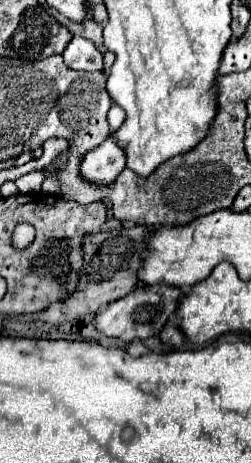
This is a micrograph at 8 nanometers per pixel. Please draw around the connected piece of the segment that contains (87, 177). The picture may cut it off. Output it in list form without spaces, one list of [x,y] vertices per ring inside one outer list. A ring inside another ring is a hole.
[[[108,137],[102,145],[86,153],[80,165],[80,177],[92,185],[108,187],[116,181],[120,171],[126,167],[124,157],[126,155],[122,153],[122,149],[118,149],[118,145],[114,145],[114,141],[110,141]]]

